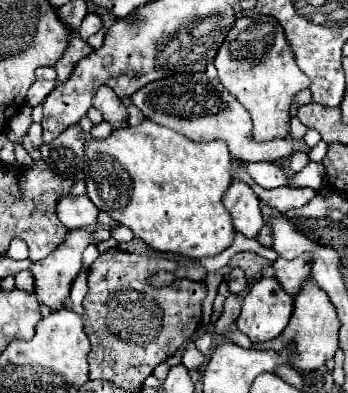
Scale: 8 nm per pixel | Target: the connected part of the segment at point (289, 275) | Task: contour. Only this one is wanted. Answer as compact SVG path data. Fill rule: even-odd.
M301 255L301 257L291 259L291 261L279 257L279 259L273 263L275 279L279 281L279 285L283 287L285 293L289 293L289 295L297 295L297 293L299 293L301 281L303 281L305 277L309 277L309 271L311 271L309 265L311 265L309 255Z

